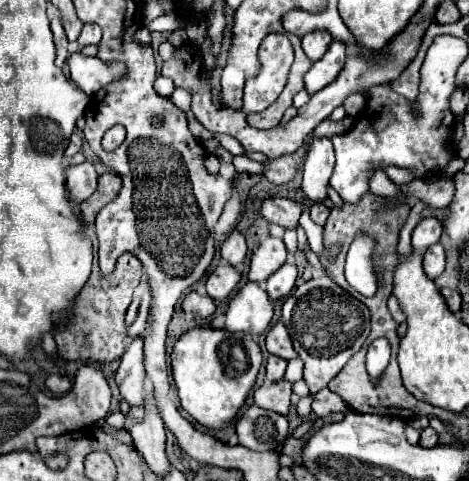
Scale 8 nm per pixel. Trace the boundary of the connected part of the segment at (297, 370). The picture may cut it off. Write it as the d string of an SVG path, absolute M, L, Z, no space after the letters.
M292 358L288 360L288 370L286 370L286 376L284 376L288 382L296 382L302 378L302 362L300 358Z

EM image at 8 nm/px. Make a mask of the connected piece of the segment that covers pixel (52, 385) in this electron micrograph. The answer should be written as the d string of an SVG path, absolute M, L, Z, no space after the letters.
M50 376L48 380L46 380L46 388L52 392L52 394L66 394L70 388L72 388L72 382L68 380L68 378L64 378L64 376Z

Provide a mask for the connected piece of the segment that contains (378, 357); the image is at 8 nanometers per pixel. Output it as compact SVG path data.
M378 338L368 346L368 354L366 354L366 368L368 374L378 380L380 374L384 372L384 368L388 366L391 357L391 345L386 338Z

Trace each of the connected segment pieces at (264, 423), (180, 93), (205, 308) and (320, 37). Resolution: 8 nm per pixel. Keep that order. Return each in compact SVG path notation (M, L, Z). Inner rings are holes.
M248 406L236 422L238 442L250 450L274 450L288 436L288 420L282 414Z
M176 88L170 96L170 100L180 108L180 110L188 110L192 104L192 92L186 88Z
M190 292L190 294L186 294L184 300L182 300L182 310L194 314L196 318L208 318L208 316L214 314L216 304L214 304L214 300L208 298L208 296L202 296L202 294L198 294L198 292Z
M316 30L316 32L310 32L302 38L302 48L306 52L306 56L316 62L318 58L324 56L324 52L328 50L332 42L332 36L326 32L326 30Z

